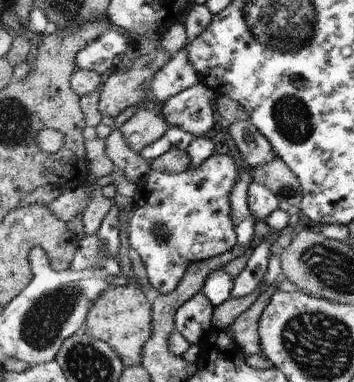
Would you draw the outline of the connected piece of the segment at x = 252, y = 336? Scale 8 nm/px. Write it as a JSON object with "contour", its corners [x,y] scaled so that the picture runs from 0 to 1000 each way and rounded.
{"contour":[[[760,754],[734,767],[723,788],[667,832],[647,861],[667,898],[684,911],[689,927],[737,927],[732,901],[732,835],[763,783],[785,754]]]}

